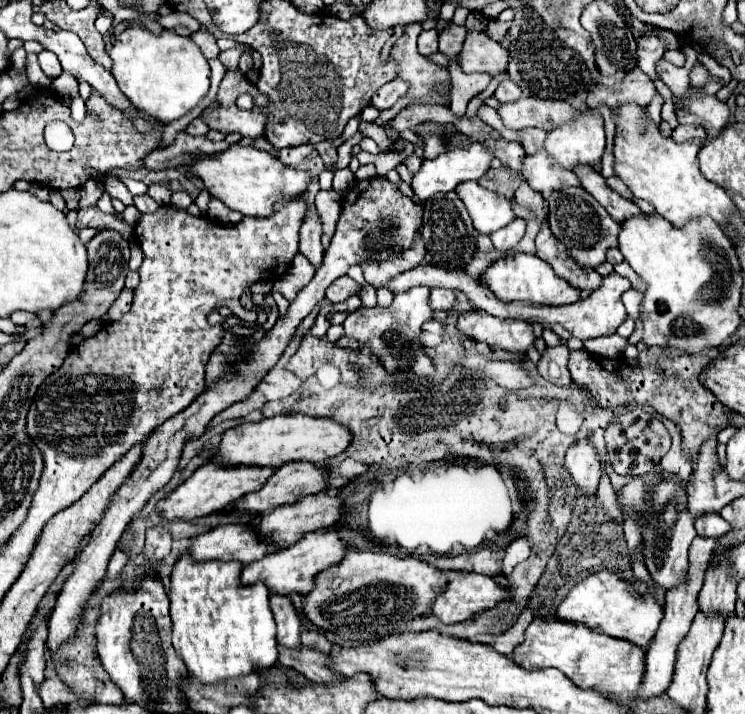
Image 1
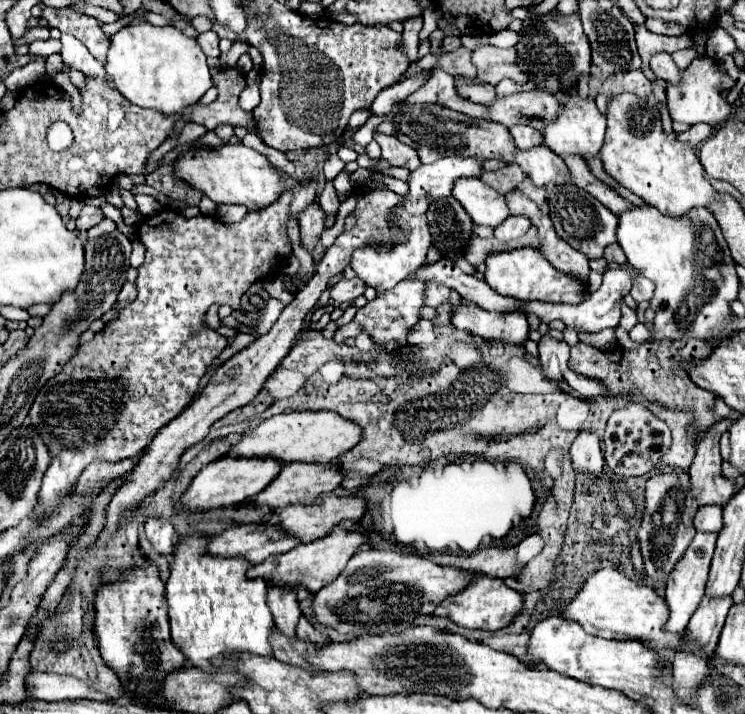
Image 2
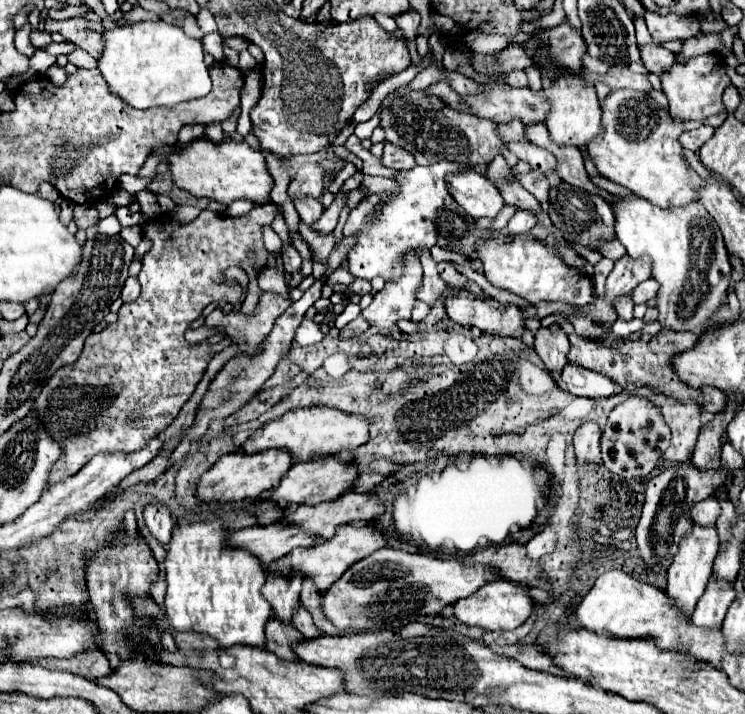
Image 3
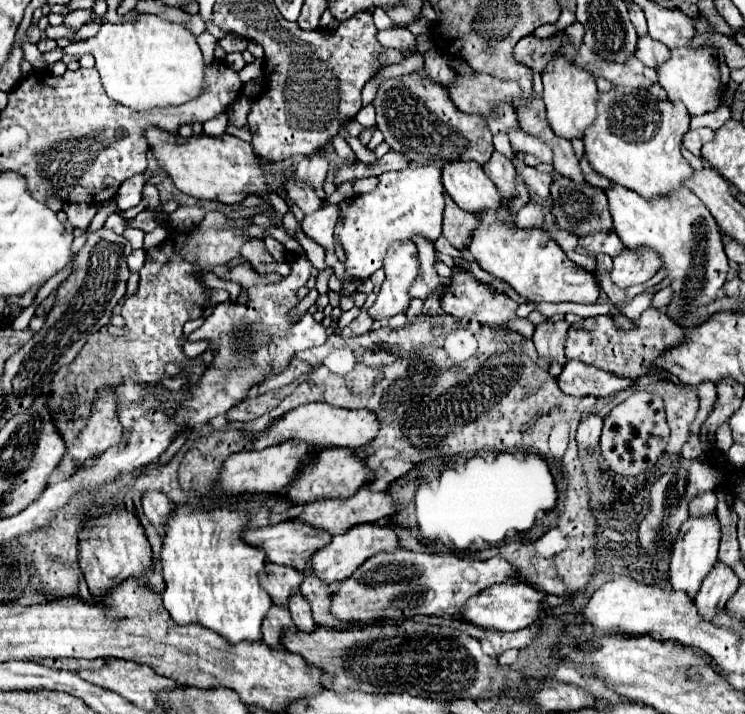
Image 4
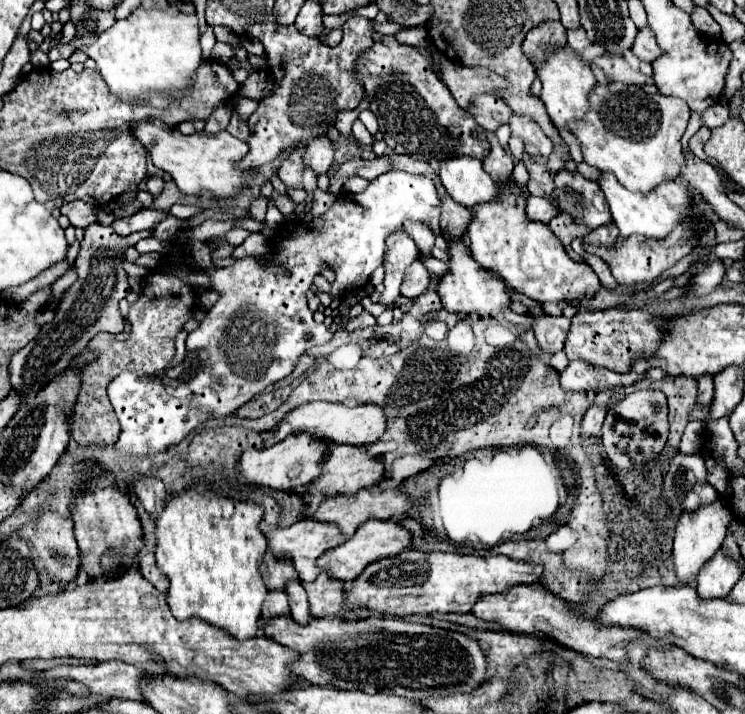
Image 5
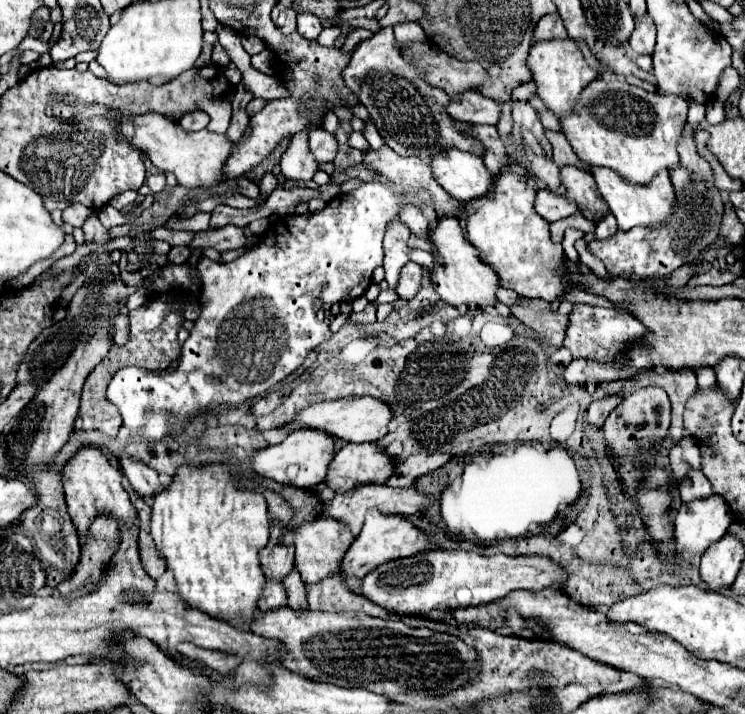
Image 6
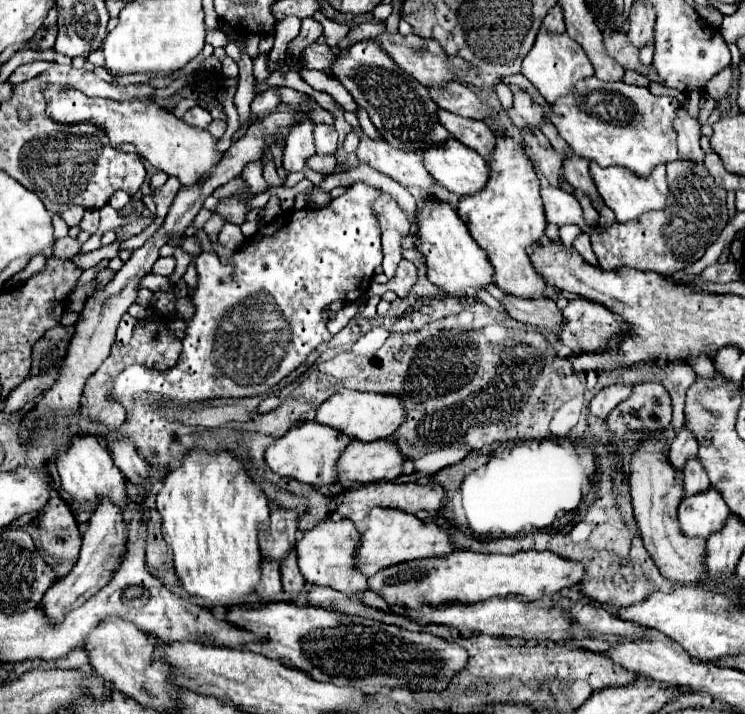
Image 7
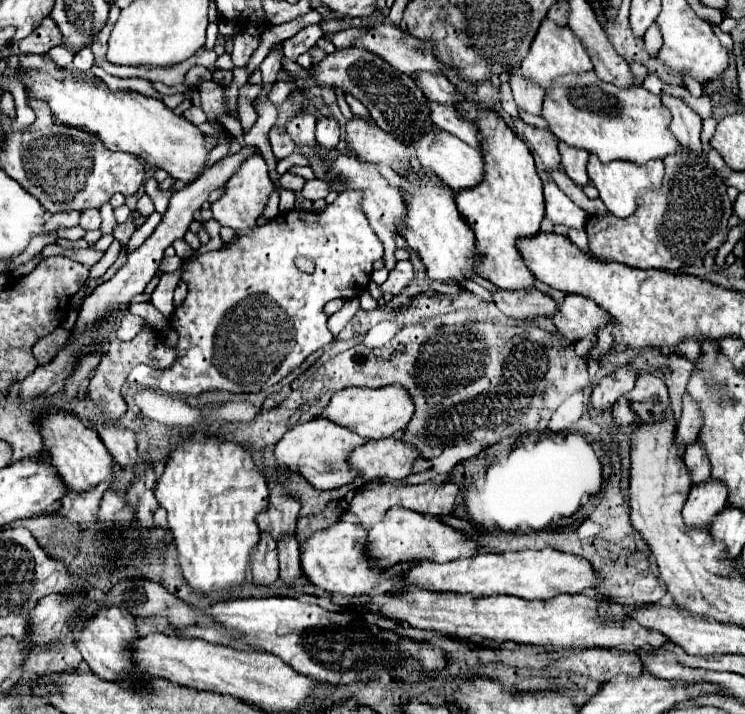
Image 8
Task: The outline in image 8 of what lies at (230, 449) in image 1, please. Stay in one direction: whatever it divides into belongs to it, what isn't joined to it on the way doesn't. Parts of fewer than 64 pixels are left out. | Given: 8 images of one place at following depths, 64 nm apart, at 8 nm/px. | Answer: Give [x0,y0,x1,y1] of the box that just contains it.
[322,384,414,440]

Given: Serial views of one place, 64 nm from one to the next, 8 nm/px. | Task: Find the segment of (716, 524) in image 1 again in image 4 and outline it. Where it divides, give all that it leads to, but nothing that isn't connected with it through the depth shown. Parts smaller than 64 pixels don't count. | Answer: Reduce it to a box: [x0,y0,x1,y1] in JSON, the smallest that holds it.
[688,492,716,516]

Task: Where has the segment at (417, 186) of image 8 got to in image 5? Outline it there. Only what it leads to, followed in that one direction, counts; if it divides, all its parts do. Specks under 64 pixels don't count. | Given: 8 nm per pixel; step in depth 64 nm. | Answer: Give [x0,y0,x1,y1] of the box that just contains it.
[438,238,510,314]

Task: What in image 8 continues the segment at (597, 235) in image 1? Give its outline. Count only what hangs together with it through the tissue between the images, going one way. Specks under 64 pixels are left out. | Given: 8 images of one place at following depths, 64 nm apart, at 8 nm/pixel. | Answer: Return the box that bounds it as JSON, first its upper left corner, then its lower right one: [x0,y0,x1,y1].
[558,142,590,186]

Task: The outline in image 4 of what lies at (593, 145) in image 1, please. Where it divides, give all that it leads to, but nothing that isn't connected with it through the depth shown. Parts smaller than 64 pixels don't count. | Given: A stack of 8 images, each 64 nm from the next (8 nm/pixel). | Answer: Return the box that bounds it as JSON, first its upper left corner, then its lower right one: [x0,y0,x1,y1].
[542,56,596,140]

